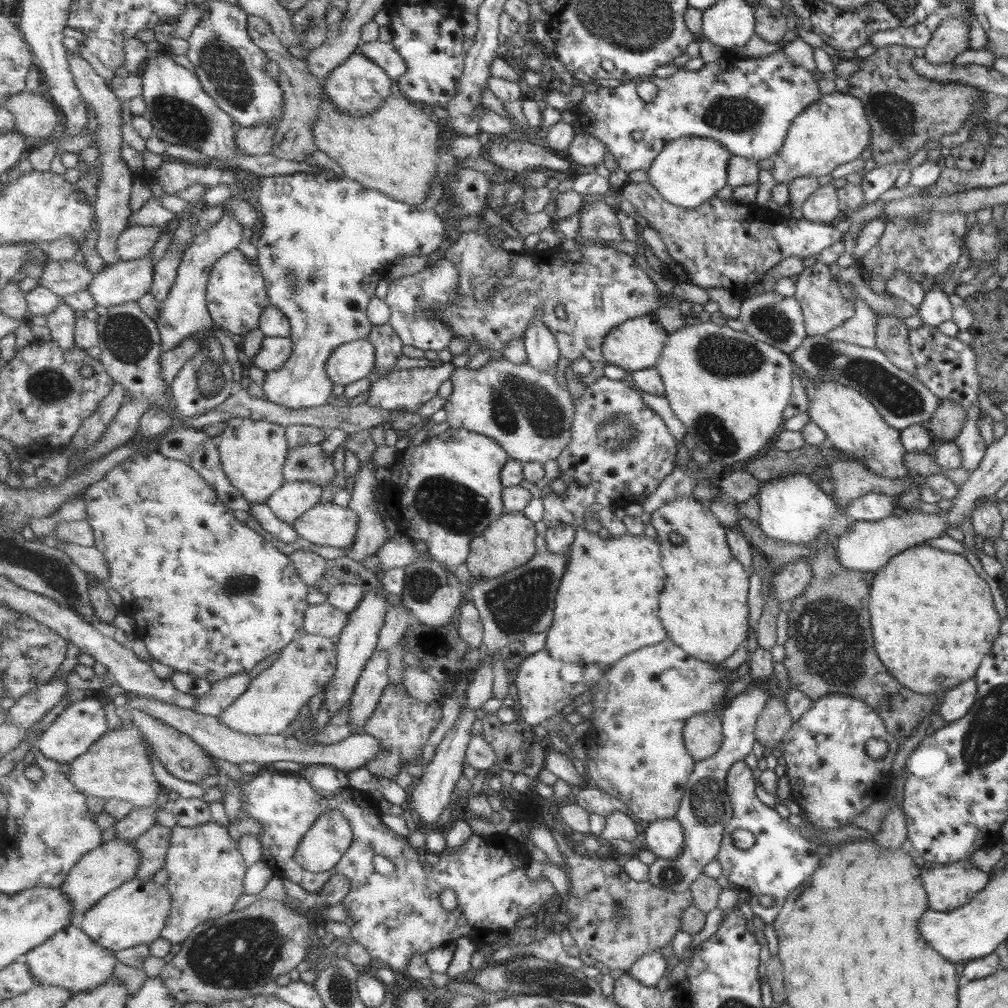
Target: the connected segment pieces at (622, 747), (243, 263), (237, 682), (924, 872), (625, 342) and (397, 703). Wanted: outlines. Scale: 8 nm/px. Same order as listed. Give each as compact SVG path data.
M672 637L622 659L591 687L594 714L590 719L593 729L588 733L598 736L600 744L592 742L592 747L587 749L587 778L590 784L629 803L631 810L648 824L677 818L696 768L694 755L686 746L686 723L696 713L718 711L722 705L728 704L724 695L726 687L734 681L736 672L720 674L718 666L694 658Z
M239 248L226 253L212 267L212 277L208 289L210 312L215 324L232 333L246 336L252 329L261 327L262 315L272 304L266 278L257 260L244 254Z
M241 673L213 683L213 689L198 699L197 711L200 714L220 717L232 706L252 684L249 673Z
M971 860L950 865L925 863L919 872L928 908L940 912L967 904L990 882L989 874L982 872Z
M646 315L630 319L614 329L604 342L604 354L608 362L632 373L656 367L670 339L671 332L662 326L659 318L656 315Z
M392 684L386 688L384 696L372 716L372 720L366 724L365 732L368 732L378 739L382 739L382 754L374 758L367 765L369 771L376 777L396 779L398 774L406 770L409 763L419 762L424 754L424 748L428 746L430 736L438 728L442 720L442 703L421 702L414 698L403 684Z

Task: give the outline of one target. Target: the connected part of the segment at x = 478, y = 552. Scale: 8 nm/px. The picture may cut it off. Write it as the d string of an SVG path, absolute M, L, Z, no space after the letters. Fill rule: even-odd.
M506 512L483 536L473 540L472 554L467 566L475 579L491 580L502 576L533 560L539 552L537 539L537 524L527 518L525 513Z

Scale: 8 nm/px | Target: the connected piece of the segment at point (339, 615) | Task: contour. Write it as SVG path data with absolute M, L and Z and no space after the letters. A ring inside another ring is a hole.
M329 600L325 603L311 604L306 613L305 630L310 634L336 639L350 621L349 613L336 608Z

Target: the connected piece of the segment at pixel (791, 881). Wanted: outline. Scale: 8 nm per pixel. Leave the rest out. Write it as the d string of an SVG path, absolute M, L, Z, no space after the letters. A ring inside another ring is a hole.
M744 761L734 762L728 771L725 781L732 804L733 818L724 829L720 852L716 858L722 865L722 875L728 878L730 883L741 887L741 890L747 890L753 897L749 905L754 910L754 915L760 916L770 925L775 921L790 894L798 889L806 878L813 876L821 864L820 858L823 858L823 855L820 854L816 843L802 836L799 827L756 797L754 792L756 784L752 771ZM738 828L744 828L756 836L756 844L752 848L742 850L734 846L734 842L730 840L730 833ZM761 896L774 897L776 904L771 908L764 908L759 904Z

